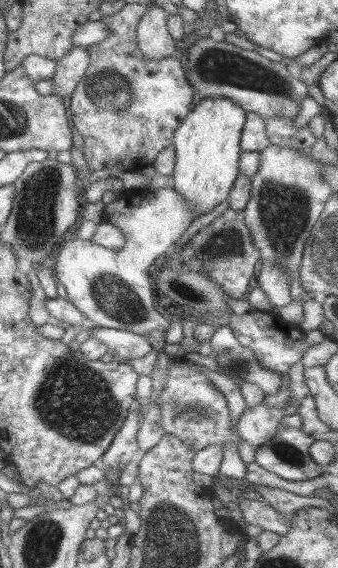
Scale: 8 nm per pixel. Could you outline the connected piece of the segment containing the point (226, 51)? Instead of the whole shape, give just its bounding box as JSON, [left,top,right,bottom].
[186,37,308,119]

